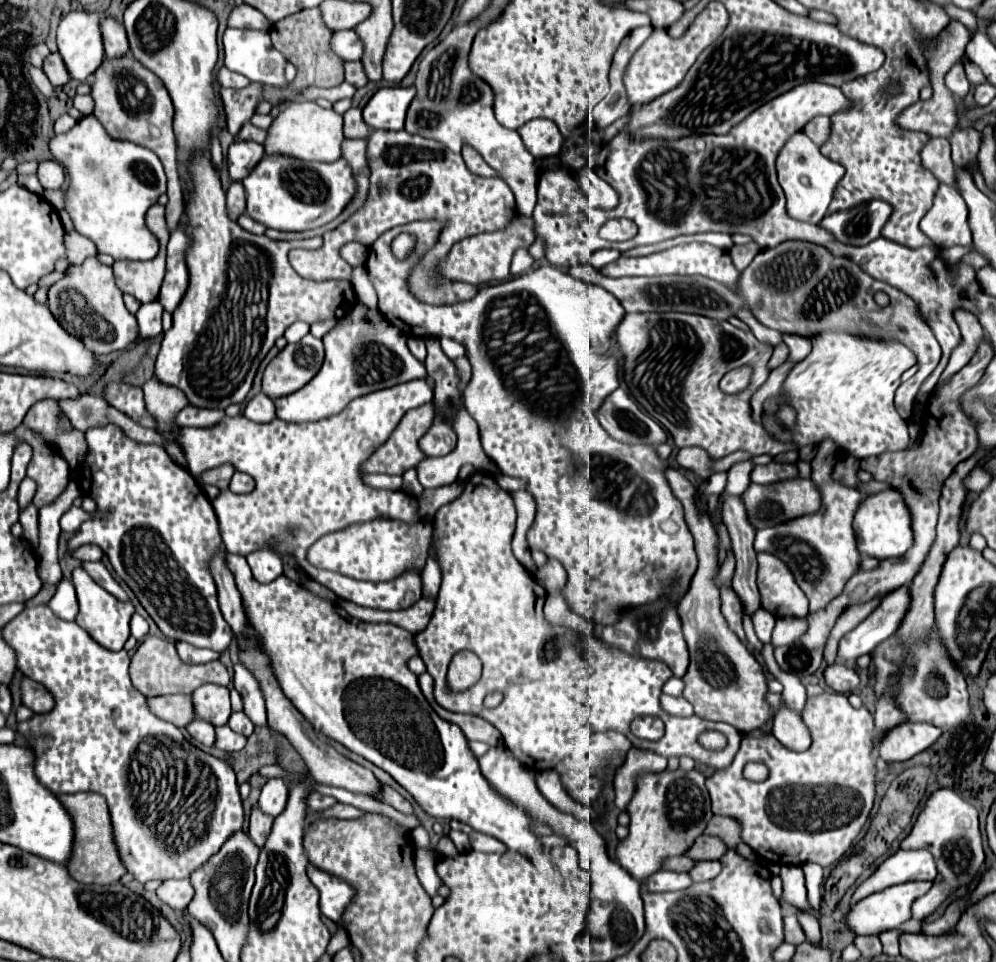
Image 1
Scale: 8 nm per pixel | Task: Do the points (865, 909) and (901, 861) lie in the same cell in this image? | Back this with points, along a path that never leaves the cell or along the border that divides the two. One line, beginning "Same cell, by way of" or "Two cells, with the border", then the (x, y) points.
Two cells, with the border (852, 904), (876, 892), (890, 888), (890, 886), (913, 881), (933, 881)

